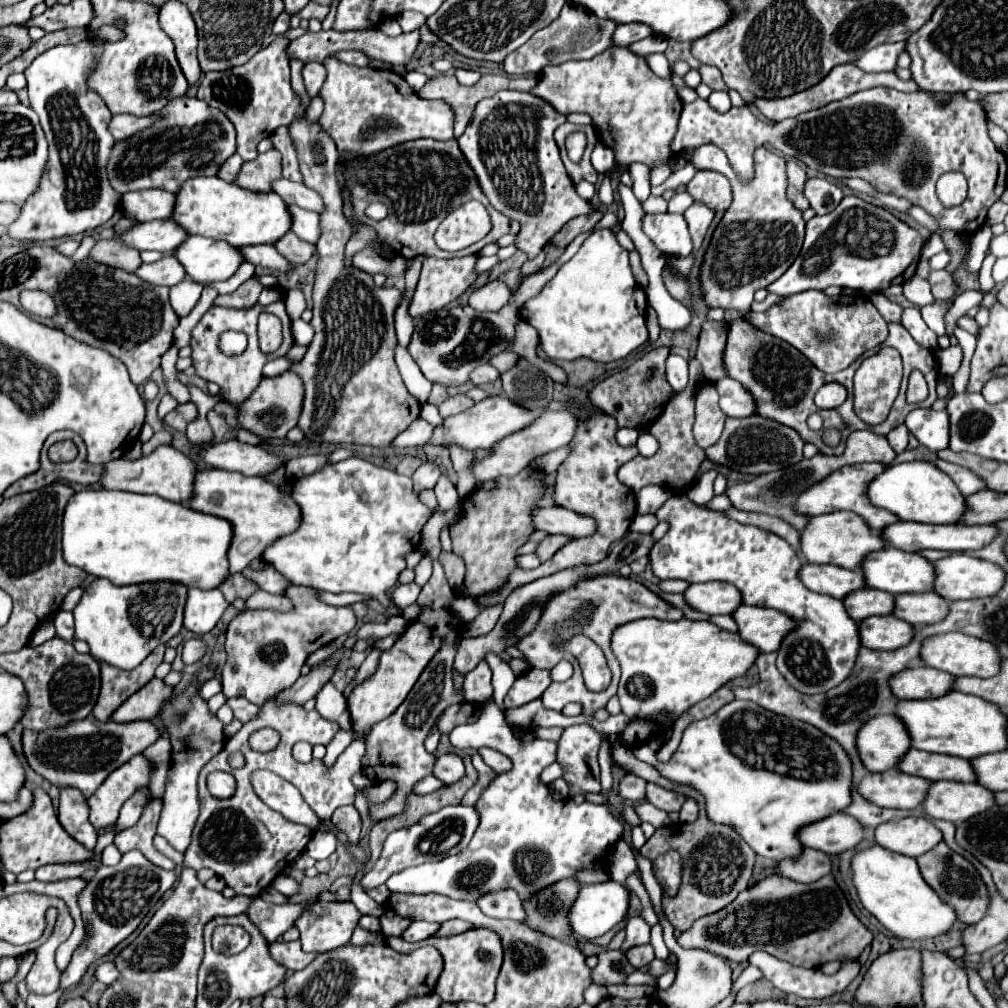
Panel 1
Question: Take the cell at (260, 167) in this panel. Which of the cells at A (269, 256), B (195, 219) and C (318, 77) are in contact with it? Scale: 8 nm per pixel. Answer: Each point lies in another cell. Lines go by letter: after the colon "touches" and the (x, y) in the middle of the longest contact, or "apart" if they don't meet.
A: apart
B: touches (251, 190)
C: apart

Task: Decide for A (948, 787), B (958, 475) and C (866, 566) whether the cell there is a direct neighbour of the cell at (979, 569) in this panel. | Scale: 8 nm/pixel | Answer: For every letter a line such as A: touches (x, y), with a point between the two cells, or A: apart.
A: apart
B: apart
C: touches (933, 575)

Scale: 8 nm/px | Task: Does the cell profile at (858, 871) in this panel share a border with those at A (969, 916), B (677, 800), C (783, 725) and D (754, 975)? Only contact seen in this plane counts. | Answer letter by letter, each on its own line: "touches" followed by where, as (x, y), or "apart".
A: touches (934, 891)
B: apart
C: apart
D: apart

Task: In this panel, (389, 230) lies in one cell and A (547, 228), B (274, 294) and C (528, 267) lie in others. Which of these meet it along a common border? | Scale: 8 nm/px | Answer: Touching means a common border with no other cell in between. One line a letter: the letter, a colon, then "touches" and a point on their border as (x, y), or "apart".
A: touches (482, 191)
B: apart
C: apart

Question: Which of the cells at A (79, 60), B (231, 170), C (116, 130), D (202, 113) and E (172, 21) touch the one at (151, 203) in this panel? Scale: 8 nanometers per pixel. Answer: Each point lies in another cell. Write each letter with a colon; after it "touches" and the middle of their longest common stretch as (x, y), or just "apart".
A: touches (119, 203)
B: apart
C: apart
D: touches (149, 188)
E: apart

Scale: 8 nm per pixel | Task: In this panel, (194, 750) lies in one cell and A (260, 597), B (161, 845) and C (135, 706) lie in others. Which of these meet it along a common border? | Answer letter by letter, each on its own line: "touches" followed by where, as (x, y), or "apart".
A: apart
B: touches (169, 843)
C: touches (162, 703)

